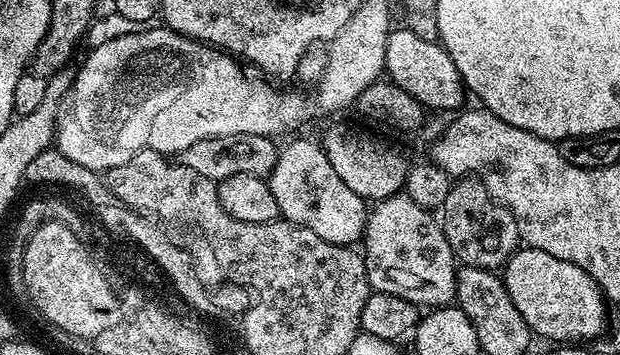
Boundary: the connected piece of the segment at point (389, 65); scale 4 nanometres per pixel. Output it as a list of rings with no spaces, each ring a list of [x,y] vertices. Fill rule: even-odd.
[[[408,27],[389,31],[386,42],[384,66],[386,76],[393,84],[397,84],[402,91],[410,94],[425,109],[441,108],[448,112],[451,108],[459,109],[466,97],[464,79],[458,74],[458,66],[454,66],[454,58],[444,49],[443,44],[437,41],[426,41],[411,32]]]

